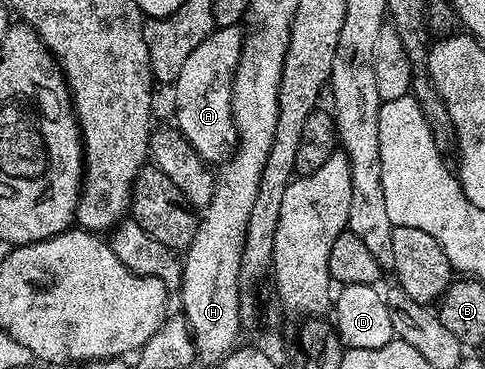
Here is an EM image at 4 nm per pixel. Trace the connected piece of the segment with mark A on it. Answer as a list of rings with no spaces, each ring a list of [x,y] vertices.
[[[240,26],[217,27],[187,57],[177,82],[172,88],[177,98],[175,127],[186,142],[210,165],[220,165],[233,154],[237,145],[237,129],[232,115],[232,83],[239,65],[246,36]]]

